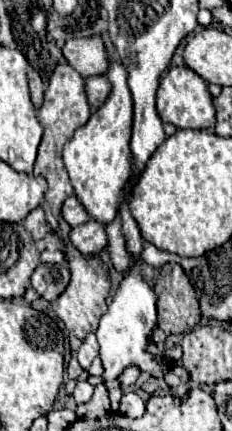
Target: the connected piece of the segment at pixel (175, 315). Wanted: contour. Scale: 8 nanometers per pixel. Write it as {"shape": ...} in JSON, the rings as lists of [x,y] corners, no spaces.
{"shape":[[[167,263],[155,279],[157,325],[167,335],[191,331],[199,319],[199,301],[195,289],[177,263]]]}

